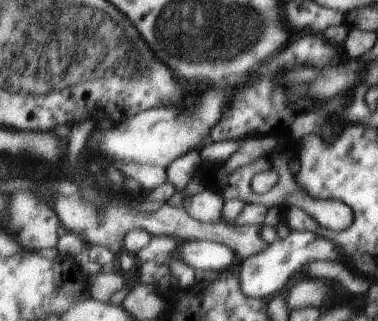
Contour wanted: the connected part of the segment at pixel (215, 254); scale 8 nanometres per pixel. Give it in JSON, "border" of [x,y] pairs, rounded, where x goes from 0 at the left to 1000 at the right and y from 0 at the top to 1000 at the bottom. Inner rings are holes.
{"border":[[[553,748],[474,751],[474,763],[447,794],[423,798],[418,816],[447,822],[479,807],[511,838],[585,844],[619,816],[627,791],[611,769]]]}

